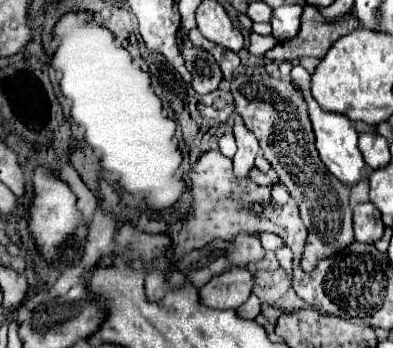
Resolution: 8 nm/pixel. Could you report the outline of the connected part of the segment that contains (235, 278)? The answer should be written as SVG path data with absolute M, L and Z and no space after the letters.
M235 268L235 272L227 272L227 276L215 276L211 284L199 290L199 302L207 308L237 310L253 292L253 280L247 268Z

